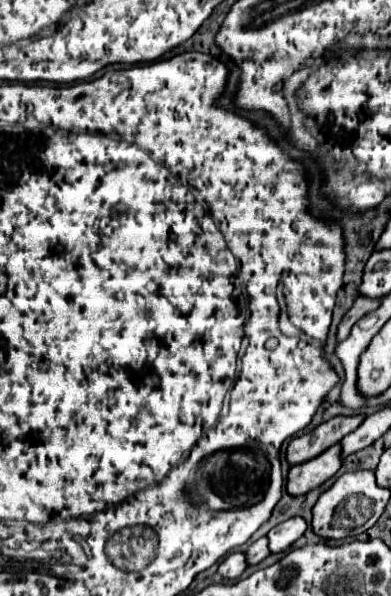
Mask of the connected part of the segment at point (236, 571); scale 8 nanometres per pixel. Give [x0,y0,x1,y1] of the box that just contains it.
[217,553,247,579]

